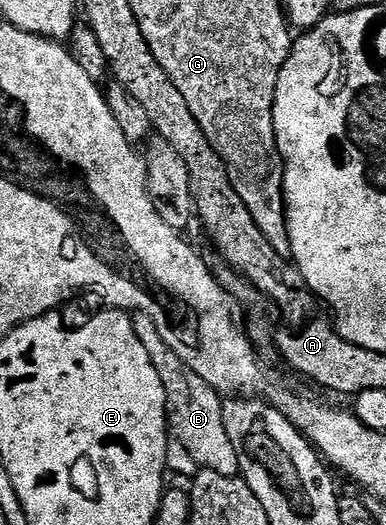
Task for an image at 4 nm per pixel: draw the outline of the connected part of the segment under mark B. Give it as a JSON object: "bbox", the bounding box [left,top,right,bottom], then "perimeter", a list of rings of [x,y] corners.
{"bbox":[132,310,240,475],"perimeter":[[[141,310],[132,315],[132,324],[138,333],[138,341],[150,353],[150,361],[158,369],[158,377],[162,377],[162,389],[166,389],[166,409],[168,414],[168,429],[171,438],[175,442],[181,443],[190,452],[190,457],[194,457],[197,468],[222,473],[223,475],[240,475],[238,465],[238,453],[234,453],[234,445],[230,442],[230,433],[226,433],[226,421],[222,421],[221,392],[214,390],[166,341],[162,341],[162,333],[158,333],[158,325],[150,317],[150,313]]]}

